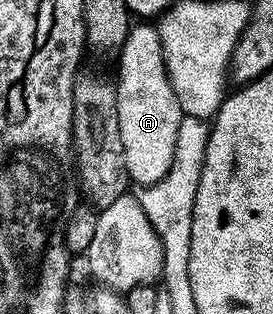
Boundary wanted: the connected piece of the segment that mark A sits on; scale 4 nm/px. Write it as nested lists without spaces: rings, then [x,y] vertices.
[[[153,25],[141,26],[145,27],[130,26],[127,41],[119,52],[121,80],[115,83],[123,157],[127,157],[129,178],[138,188],[149,187],[167,177],[175,157],[175,143],[182,117],[181,106],[165,68],[165,54],[161,51],[157,28]]]

